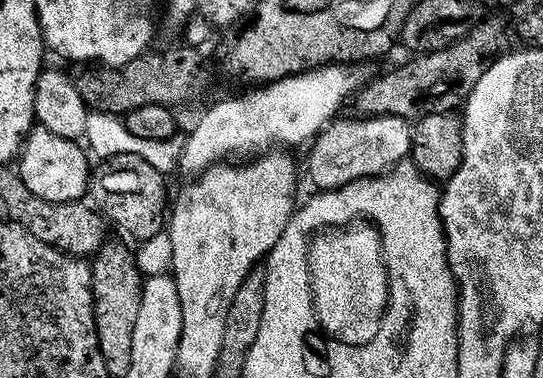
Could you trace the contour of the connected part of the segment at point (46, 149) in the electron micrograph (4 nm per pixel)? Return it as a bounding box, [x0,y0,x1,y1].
[18,125,90,203]

